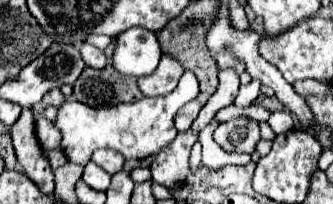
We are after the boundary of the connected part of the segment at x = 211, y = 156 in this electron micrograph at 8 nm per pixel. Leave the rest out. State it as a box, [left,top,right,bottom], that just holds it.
[198,119,250,170]

